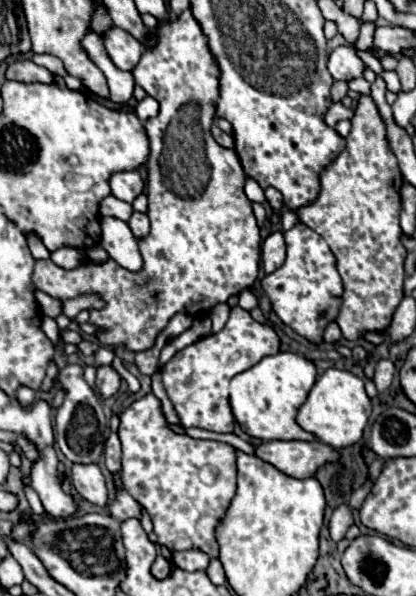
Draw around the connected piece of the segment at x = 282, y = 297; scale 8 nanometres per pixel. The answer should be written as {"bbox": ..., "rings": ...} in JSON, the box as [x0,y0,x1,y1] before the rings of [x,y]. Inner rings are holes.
{"bbox":[262,224,342,344],"rings":[[[296,224],[284,232],[288,254],[284,264],[262,278],[262,288],[270,298],[276,316],[296,334],[312,344],[322,344],[322,334],[336,320],[342,304],[342,280],[336,270],[336,258],[326,240],[306,224]]]}

